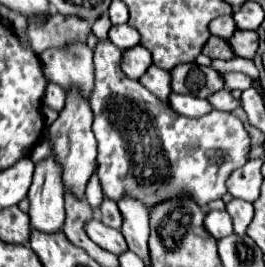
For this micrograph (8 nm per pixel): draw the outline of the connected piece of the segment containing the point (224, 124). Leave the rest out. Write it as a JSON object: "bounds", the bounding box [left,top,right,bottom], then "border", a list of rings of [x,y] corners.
{"bounds":[91,38,249,208],"border":[[[109,38],[99,40],[93,50],[95,88],[91,108],[95,112],[93,132],[99,142],[97,176],[103,194],[115,202],[123,194],[135,194],[147,208],[181,194],[195,198],[203,206],[223,198],[229,172],[245,164],[249,156],[249,134],[243,122],[231,112],[219,110],[201,118],[177,114],[169,104],[121,72],[121,54]]]}

